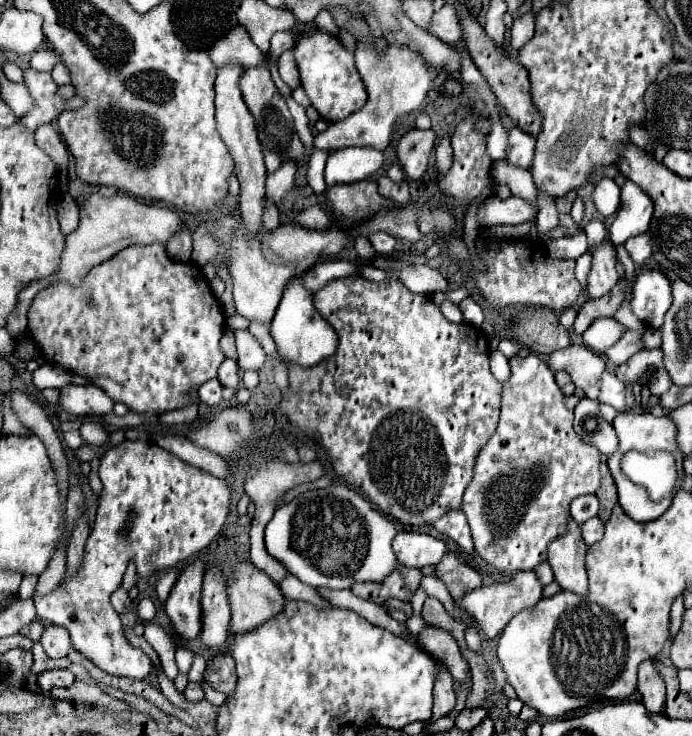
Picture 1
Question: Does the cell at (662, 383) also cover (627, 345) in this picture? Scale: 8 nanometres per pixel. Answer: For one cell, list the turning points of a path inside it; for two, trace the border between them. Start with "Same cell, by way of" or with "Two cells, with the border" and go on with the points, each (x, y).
Two cells, with the border (615, 368), (621, 366), (629, 357), (632, 357), (644, 348)

